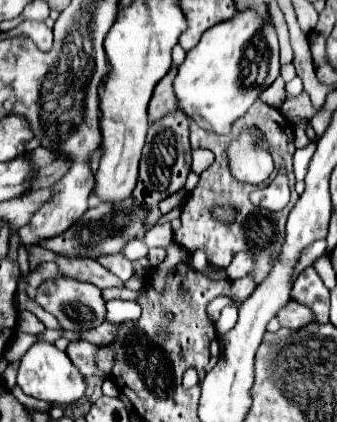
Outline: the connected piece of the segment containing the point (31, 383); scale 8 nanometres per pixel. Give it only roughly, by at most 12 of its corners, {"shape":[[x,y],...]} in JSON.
{"shape":[[35,342],[17,384],[33,398],[71,404],[85,380],[69,356]]}

